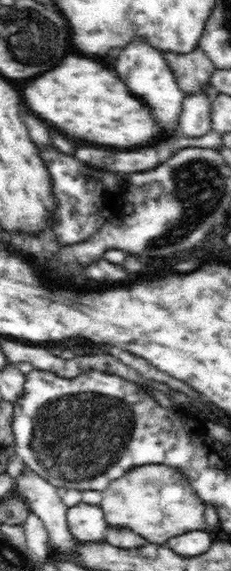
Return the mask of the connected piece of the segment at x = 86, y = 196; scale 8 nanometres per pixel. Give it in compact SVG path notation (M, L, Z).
M54 146L51 149L43 147L39 149L39 152L52 179L52 192L54 203L56 203L52 231L57 235L62 246L87 241L109 221L122 218L121 209L125 202L125 191L127 191L125 175L101 171L100 168L95 169L74 156L61 153Z

